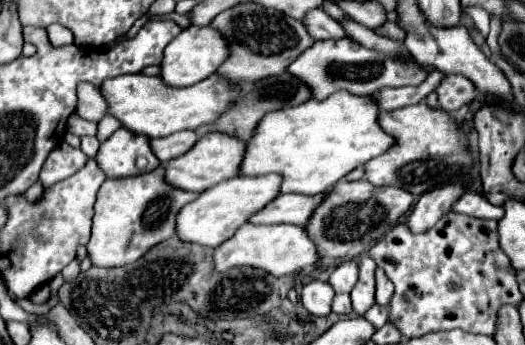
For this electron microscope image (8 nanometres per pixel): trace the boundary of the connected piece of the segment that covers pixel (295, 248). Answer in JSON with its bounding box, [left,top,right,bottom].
[213,223,317,277]

